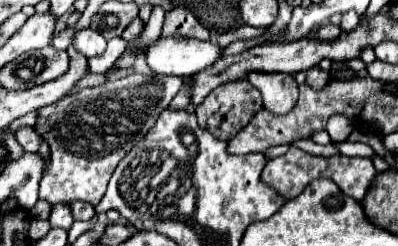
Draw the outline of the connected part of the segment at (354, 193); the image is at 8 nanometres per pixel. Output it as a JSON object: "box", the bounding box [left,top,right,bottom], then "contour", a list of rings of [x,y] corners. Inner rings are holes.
{"box":[262,144,376,202],"contour":[[[290,144],[290,150],[284,156],[272,158],[272,162],[268,160],[264,170],[262,170],[262,182],[272,186],[274,190],[278,190],[286,200],[296,198],[304,186],[308,186],[312,180],[316,178],[330,178],[334,180],[344,194],[356,198],[358,202],[364,198],[364,194],[368,192],[368,186],[372,184],[372,178],[376,178],[376,168],[372,164],[370,158],[348,158],[348,156],[332,156],[332,158],[324,158],[324,156],[312,156],[308,152],[302,152],[300,148],[296,148],[294,144]]]}

